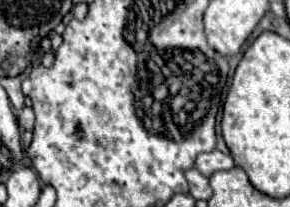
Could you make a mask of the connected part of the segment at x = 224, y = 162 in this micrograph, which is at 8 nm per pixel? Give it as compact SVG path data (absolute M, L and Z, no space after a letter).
M212 150L212 152L204 152L204 154L198 154L196 158L196 168L204 174L204 176L210 176L218 170L230 170L234 166L234 160L232 156L226 156L222 154L220 150Z

